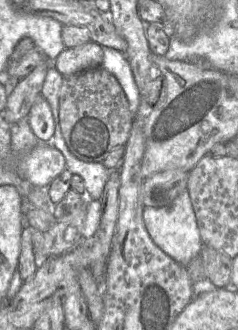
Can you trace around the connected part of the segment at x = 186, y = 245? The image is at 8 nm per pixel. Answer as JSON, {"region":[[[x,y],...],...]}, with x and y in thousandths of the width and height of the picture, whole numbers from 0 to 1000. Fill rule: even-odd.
{"region":[[[786,573],[756,585],[706,624],[672,630],[605,624],[601,670],[655,745],[744,797],[777,806],[840,776],[853,736]]]}

